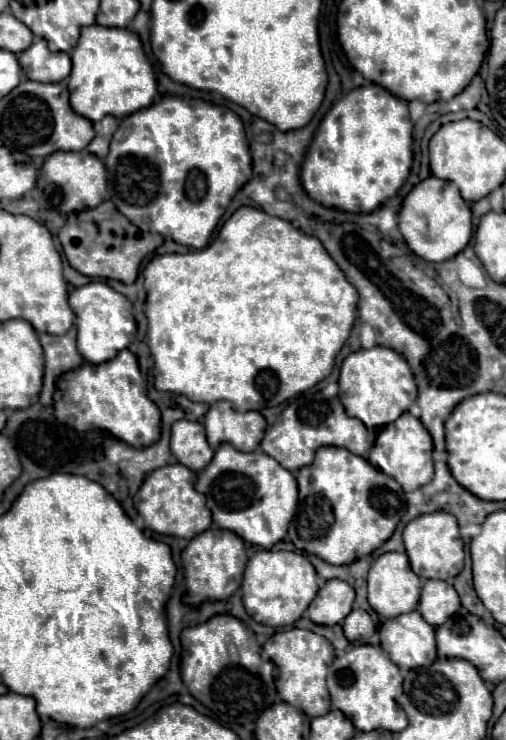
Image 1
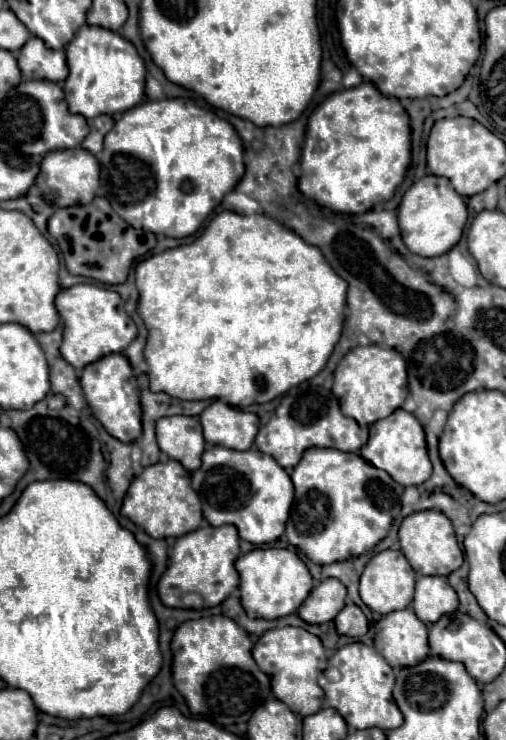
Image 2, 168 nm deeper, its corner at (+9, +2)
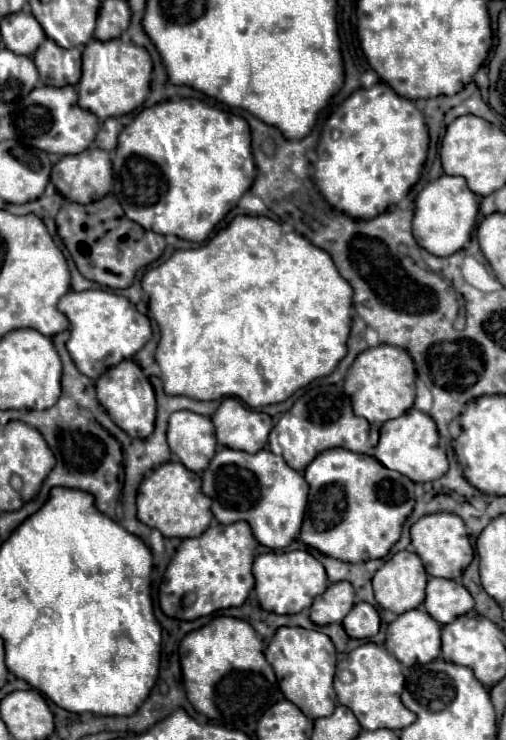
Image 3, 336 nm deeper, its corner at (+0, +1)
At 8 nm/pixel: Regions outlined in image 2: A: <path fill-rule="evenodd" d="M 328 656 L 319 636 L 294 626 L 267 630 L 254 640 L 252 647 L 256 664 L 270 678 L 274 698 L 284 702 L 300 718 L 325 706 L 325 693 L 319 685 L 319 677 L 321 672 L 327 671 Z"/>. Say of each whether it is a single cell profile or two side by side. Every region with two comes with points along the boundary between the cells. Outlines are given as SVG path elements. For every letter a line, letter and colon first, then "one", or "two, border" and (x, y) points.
A: one

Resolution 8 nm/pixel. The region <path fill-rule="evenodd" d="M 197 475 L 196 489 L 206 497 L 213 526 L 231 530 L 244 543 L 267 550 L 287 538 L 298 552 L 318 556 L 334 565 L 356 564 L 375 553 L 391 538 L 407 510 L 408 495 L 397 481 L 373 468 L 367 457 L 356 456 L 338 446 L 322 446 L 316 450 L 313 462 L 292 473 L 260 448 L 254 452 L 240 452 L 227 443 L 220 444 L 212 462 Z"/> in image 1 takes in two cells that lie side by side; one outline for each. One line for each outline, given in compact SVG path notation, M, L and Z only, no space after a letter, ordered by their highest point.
M227 443L220 444L214 451L212 462L197 475L196 489L206 497L206 506L212 512L213 526L231 530L244 543L267 550L287 538L290 522L298 508L298 484L295 473L283 468L275 458L270 458L260 448L254 452L240 452Z
M322 446L313 462L295 472L298 508L287 539L298 552L344 565L359 562L375 553L391 538L406 508L408 495L401 485L381 470L373 468L367 457L356 456L346 448Z

